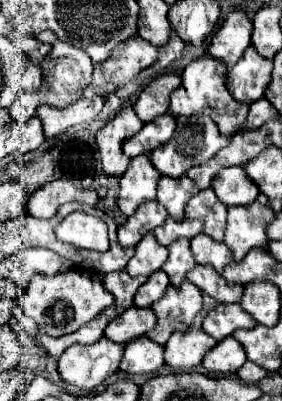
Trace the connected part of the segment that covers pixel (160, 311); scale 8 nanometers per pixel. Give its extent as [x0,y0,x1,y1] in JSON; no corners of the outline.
[145,280,203,344]

